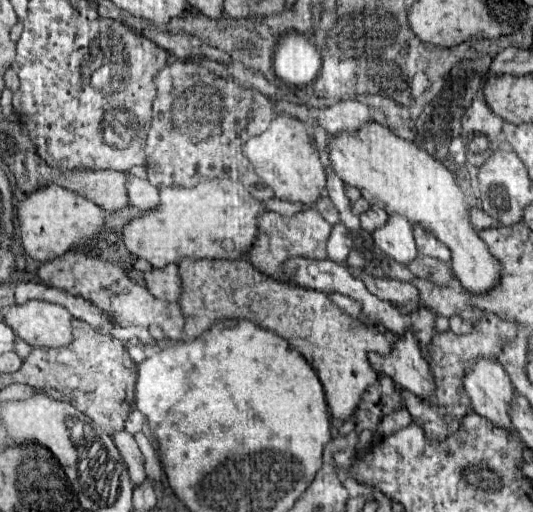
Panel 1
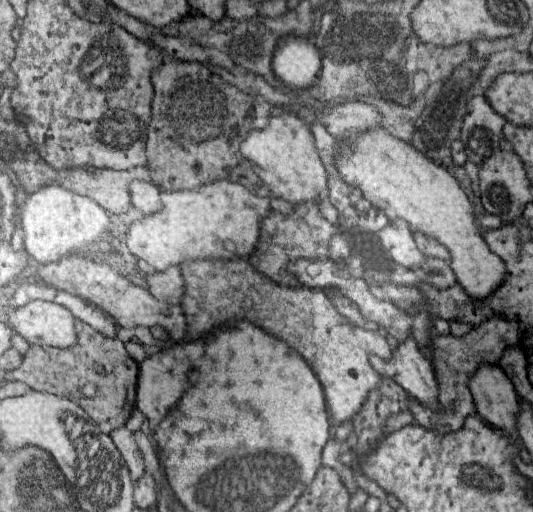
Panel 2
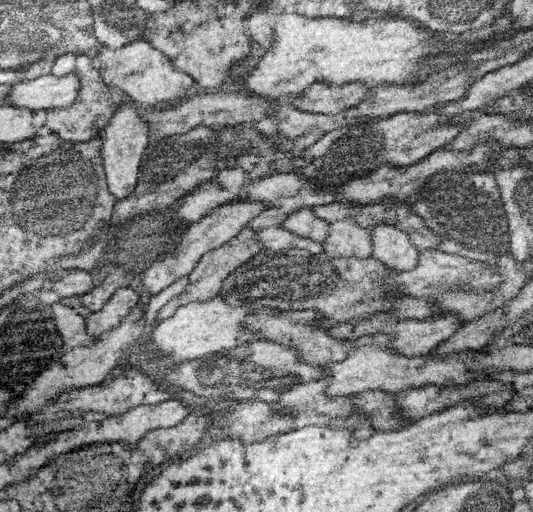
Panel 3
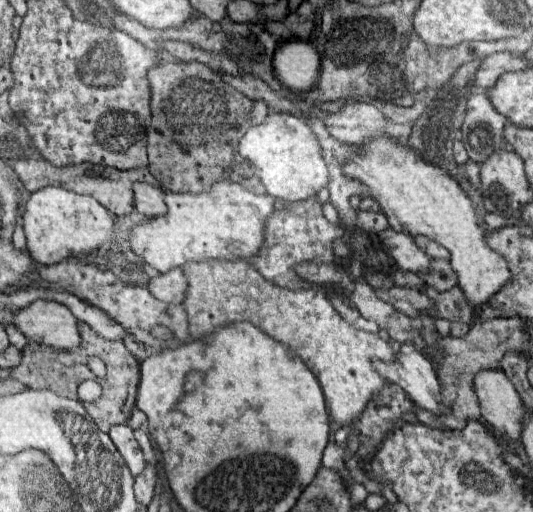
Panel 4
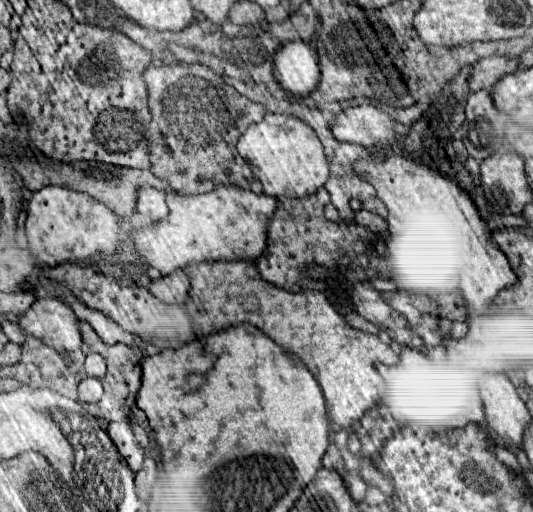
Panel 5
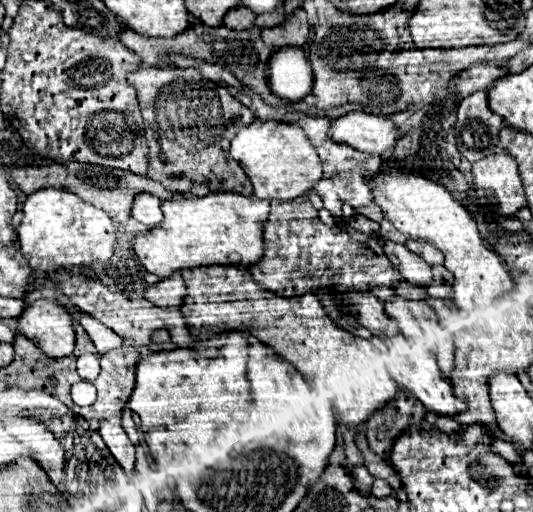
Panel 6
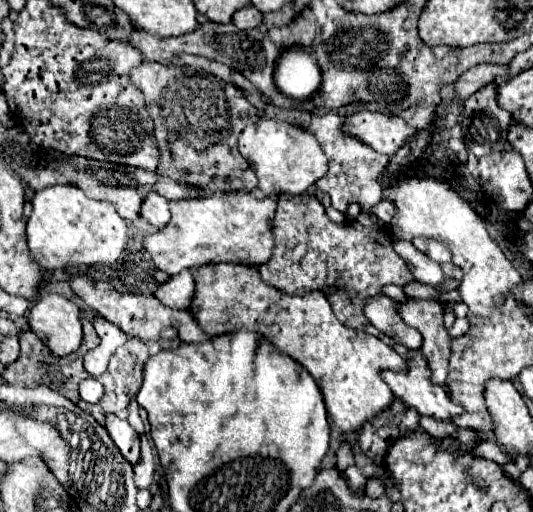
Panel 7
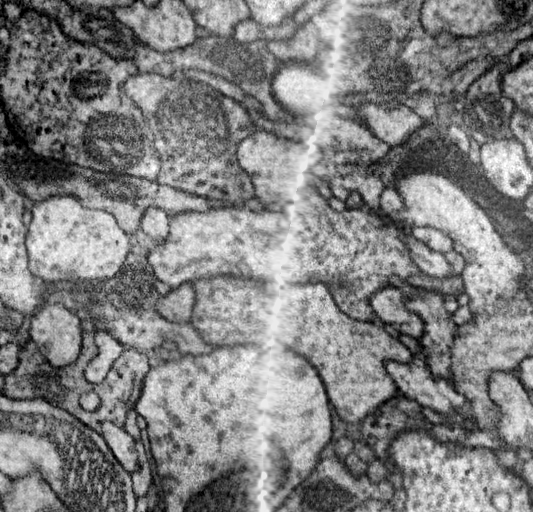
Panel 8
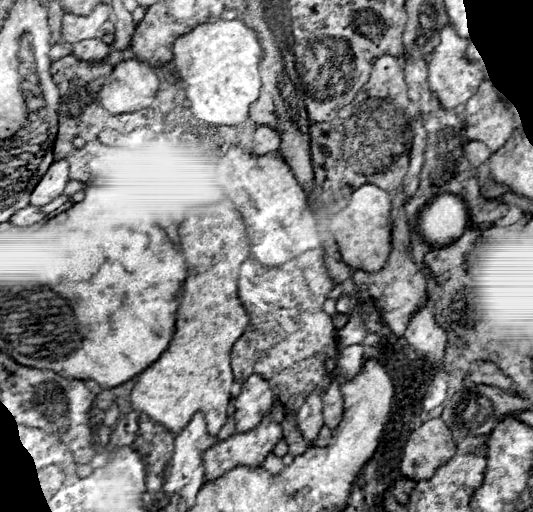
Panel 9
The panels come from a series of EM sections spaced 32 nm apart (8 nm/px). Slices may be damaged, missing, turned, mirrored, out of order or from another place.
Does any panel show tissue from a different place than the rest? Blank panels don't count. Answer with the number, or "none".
3

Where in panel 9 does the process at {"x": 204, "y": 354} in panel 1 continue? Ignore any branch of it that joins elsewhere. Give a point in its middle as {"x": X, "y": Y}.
{"x": 92, "y": 294}

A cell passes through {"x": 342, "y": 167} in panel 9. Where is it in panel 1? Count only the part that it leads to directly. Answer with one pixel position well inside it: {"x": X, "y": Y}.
{"x": 201, "y": 121}

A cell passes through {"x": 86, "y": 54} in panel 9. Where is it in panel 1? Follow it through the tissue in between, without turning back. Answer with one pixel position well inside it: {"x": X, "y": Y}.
{"x": 8, "y": 363}

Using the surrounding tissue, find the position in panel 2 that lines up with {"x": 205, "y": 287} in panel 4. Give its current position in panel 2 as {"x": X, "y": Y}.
{"x": 205, "y": 287}

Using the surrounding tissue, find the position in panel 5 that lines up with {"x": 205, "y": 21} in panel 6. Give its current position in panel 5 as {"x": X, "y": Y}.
{"x": 212, "y": 18}

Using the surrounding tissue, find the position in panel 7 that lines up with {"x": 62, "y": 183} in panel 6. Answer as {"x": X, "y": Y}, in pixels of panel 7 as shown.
{"x": 69, "y": 180}

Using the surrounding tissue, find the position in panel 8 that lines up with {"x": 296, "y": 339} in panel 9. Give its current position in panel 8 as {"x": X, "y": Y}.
{"x": 356, "y": 248}

